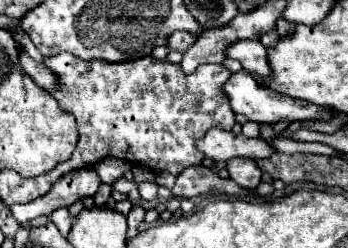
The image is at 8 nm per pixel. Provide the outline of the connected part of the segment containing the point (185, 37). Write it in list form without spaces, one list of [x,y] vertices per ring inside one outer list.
[[[176,33],[176,35],[170,35],[170,41],[168,41],[168,47],[172,49],[172,51],[186,51],[186,49],[190,49],[190,45],[196,41],[196,37],[198,35],[194,35],[194,33]]]

